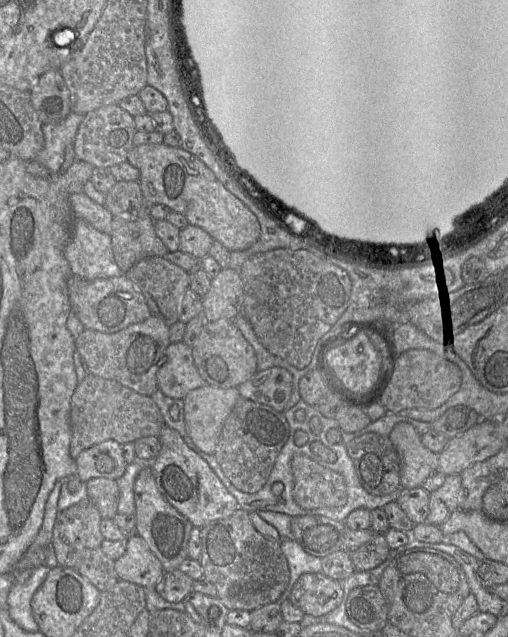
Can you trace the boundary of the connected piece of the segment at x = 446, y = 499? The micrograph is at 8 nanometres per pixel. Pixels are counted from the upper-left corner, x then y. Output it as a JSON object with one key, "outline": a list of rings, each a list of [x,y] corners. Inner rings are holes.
{"outline":[[[459,474],[446,475],[443,485],[429,494],[427,523],[440,526],[458,509],[460,487]]]}

